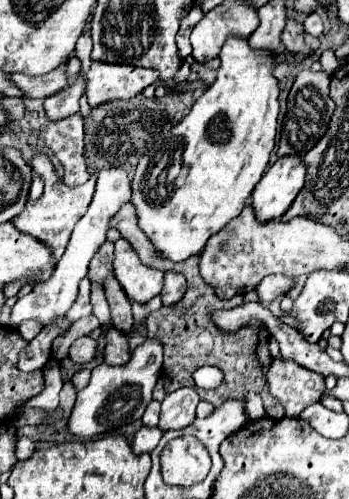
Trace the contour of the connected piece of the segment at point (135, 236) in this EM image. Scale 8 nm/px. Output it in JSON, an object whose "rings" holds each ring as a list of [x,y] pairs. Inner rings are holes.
{"rings":[[[124,203],[120,207],[120,211],[110,219],[110,227],[120,231],[122,239],[132,243],[134,251],[138,253],[138,257],[144,265],[160,269],[160,271],[182,273],[188,281],[188,291],[186,291],[184,299],[180,303],[176,303],[174,307],[162,307],[162,309],[154,311],[146,323],[148,337],[158,339],[164,345],[164,367],[162,367],[164,389],[168,393],[172,393],[178,387],[190,387],[194,383],[192,373],[204,365],[212,365],[212,367],[222,369],[224,379],[222,379],[220,387],[216,387],[216,389],[210,389],[210,391],[198,389],[198,395],[202,401],[208,401],[214,407],[218,407],[220,403],[224,403],[224,399],[244,401],[246,391],[260,393],[262,387],[266,385],[266,371],[270,367],[270,363],[258,363],[258,349],[256,347],[262,341],[268,341],[268,335],[262,329],[262,325],[260,325],[260,331],[246,331],[246,329],[256,329],[256,327],[242,327],[234,333],[220,331],[216,327],[216,323],[212,321],[212,313],[220,309],[218,305],[228,307],[228,301],[218,299],[216,293],[210,291],[210,287],[200,279],[200,273],[198,273],[198,259],[200,257],[186,259],[184,263],[172,263],[168,259],[160,259],[156,255],[156,251],[152,251],[152,243],[148,243],[148,237],[140,231],[140,227],[136,223],[136,211],[130,203]],[[242,347],[244,347],[244,351],[240,351]]]}

